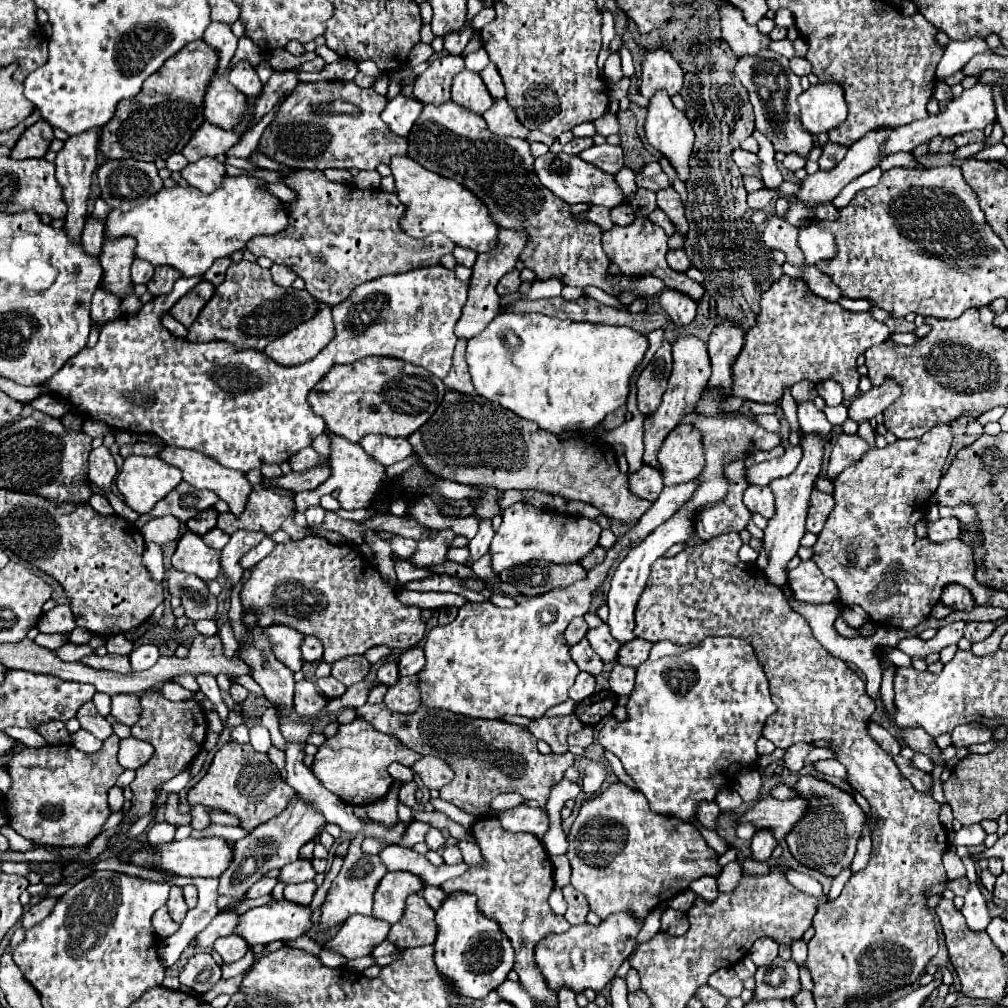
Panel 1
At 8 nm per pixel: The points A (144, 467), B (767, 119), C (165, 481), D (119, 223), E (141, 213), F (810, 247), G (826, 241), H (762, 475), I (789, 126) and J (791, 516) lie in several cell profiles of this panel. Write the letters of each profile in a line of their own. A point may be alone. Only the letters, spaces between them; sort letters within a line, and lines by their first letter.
A C
B I
D E
F G
H
J

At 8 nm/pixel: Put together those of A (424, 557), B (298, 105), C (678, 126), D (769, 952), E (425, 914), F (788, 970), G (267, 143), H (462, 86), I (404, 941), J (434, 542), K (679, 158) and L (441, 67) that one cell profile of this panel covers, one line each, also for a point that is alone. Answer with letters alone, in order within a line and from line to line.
A J
B G
C K
D
E I
F
H
L

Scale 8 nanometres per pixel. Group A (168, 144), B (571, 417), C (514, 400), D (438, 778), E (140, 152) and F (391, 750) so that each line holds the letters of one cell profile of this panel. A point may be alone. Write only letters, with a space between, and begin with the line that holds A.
A E
B C
D
F

